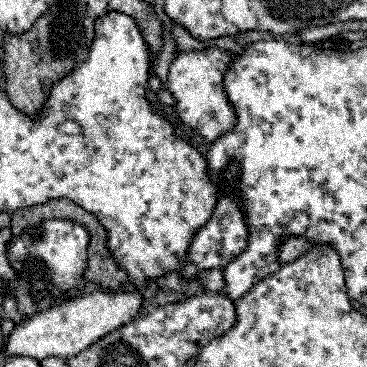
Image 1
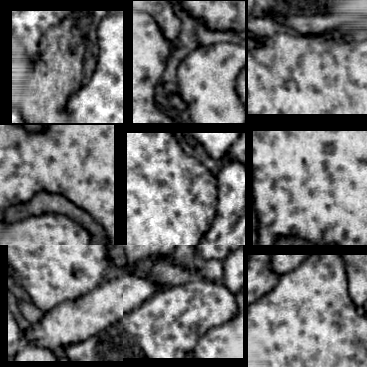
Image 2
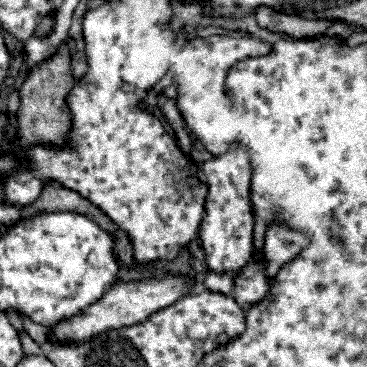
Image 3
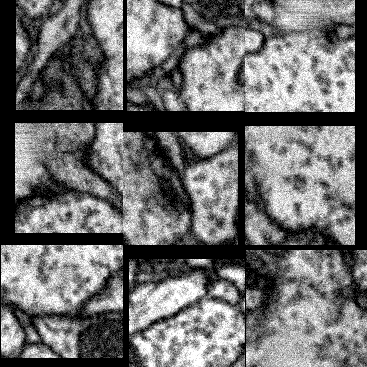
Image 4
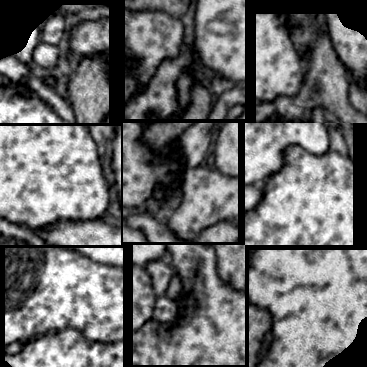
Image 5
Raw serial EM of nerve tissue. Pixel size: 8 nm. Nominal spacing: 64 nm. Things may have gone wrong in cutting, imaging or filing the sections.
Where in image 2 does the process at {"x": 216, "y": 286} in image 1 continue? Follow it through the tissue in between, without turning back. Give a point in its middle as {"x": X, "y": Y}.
{"x": 214, "y": 271}

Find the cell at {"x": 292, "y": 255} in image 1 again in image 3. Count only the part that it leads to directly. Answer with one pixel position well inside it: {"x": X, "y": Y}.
{"x": 282, "y": 246}

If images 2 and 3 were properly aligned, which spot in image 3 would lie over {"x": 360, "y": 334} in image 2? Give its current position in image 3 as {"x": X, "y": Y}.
{"x": 361, "y": 329}

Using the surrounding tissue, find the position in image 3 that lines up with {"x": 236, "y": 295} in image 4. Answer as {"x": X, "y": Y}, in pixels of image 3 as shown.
{"x": 233, "y": 285}

